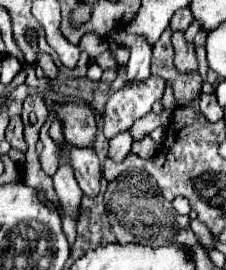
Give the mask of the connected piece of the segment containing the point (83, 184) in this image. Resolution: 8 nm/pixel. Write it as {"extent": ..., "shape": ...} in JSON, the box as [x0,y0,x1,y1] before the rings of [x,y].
{"extent":[59,141,101,197],"shape":[[[63,141],[63,145],[59,145],[59,155],[63,155],[63,153],[71,153],[75,179],[77,179],[81,191],[87,197],[97,197],[99,187],[101,187],[101,163],[99,163],[99,157],[93,151],[93,147],[81,149],[81,147],[67,145]]]}

